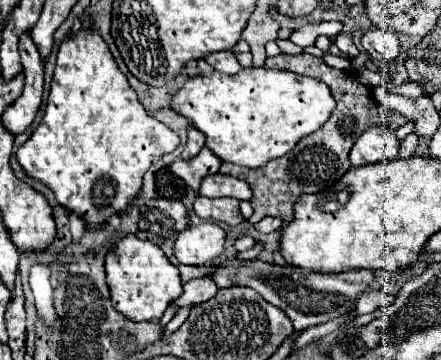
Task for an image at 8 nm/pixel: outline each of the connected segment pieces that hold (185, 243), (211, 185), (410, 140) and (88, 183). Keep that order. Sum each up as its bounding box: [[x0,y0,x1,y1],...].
[[174,222,226,264],[198,174,252,200],[400,132,418,158],[16,26,178,226]]

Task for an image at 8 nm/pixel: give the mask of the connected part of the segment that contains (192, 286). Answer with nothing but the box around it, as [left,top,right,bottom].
[172,278,218,310]

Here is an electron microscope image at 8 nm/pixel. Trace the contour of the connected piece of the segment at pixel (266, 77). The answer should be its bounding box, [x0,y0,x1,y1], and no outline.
[172,66,336,168]

